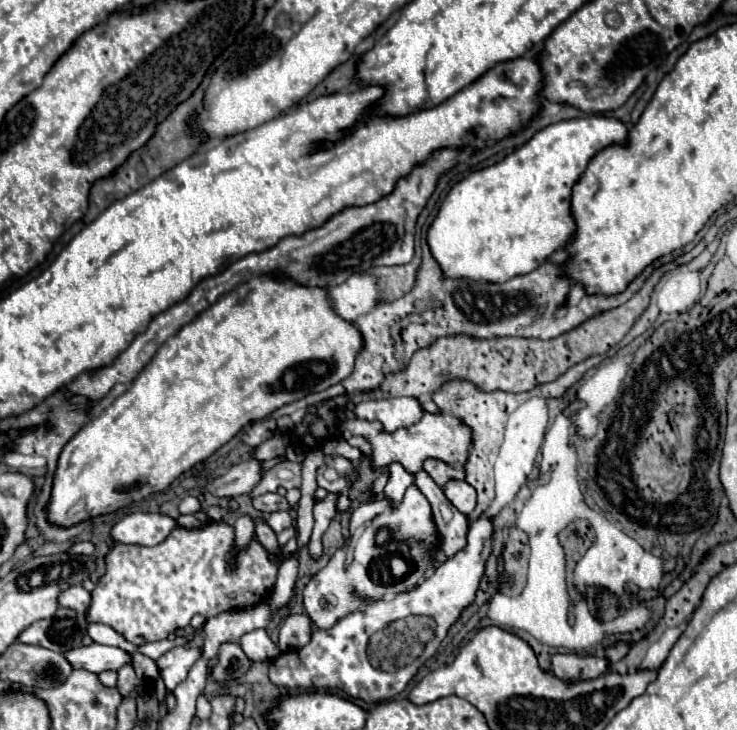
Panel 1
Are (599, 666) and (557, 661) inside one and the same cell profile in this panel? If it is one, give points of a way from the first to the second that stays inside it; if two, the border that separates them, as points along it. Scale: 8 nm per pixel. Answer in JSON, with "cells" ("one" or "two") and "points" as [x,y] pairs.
{"cells":"one","points":[[578,661]]}

